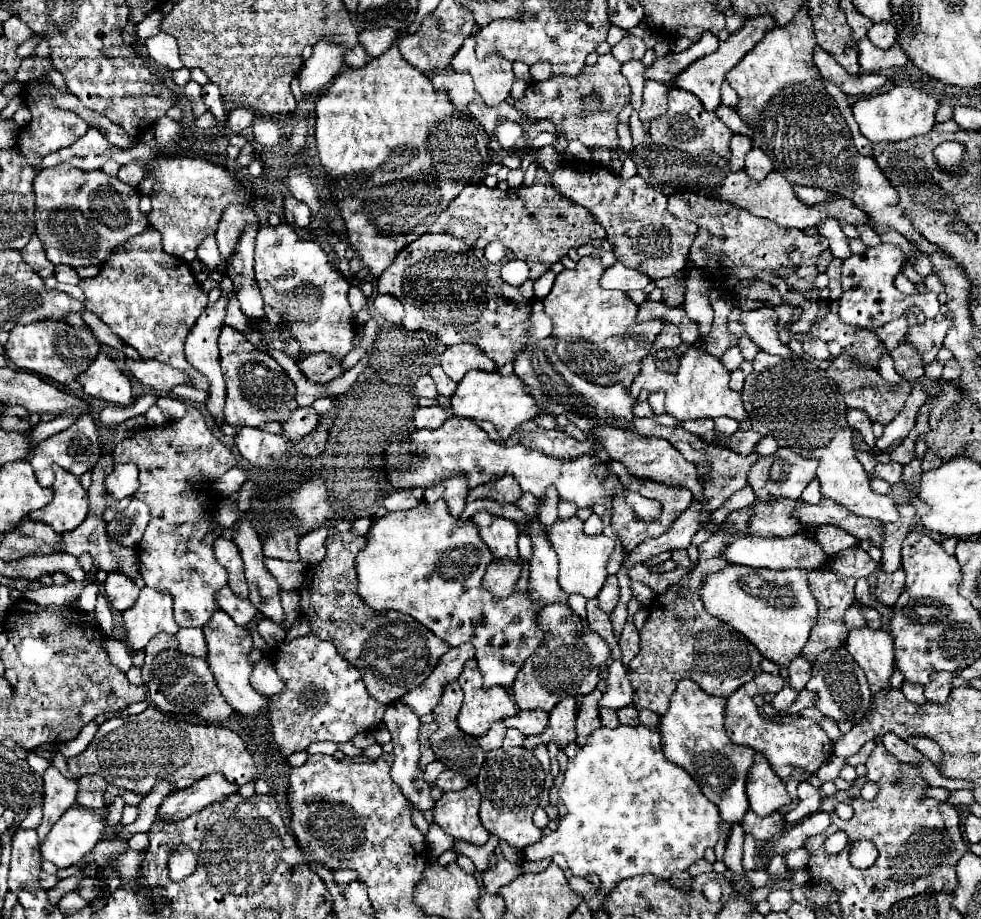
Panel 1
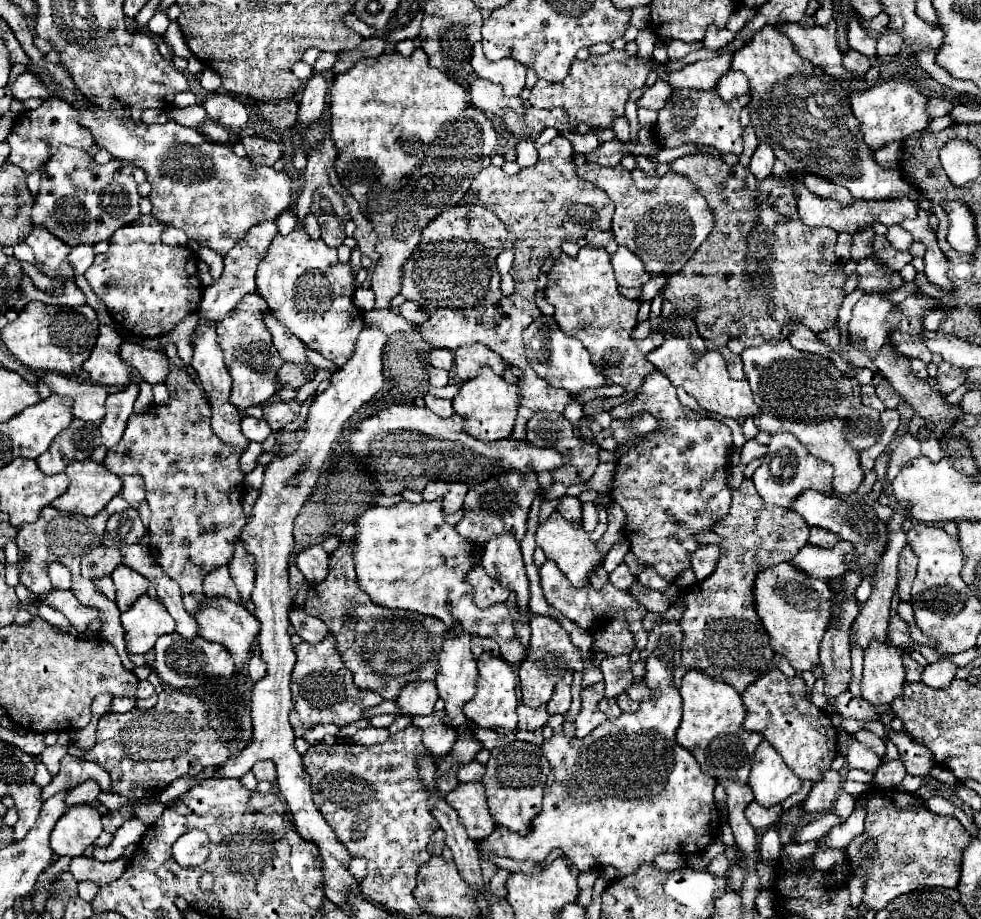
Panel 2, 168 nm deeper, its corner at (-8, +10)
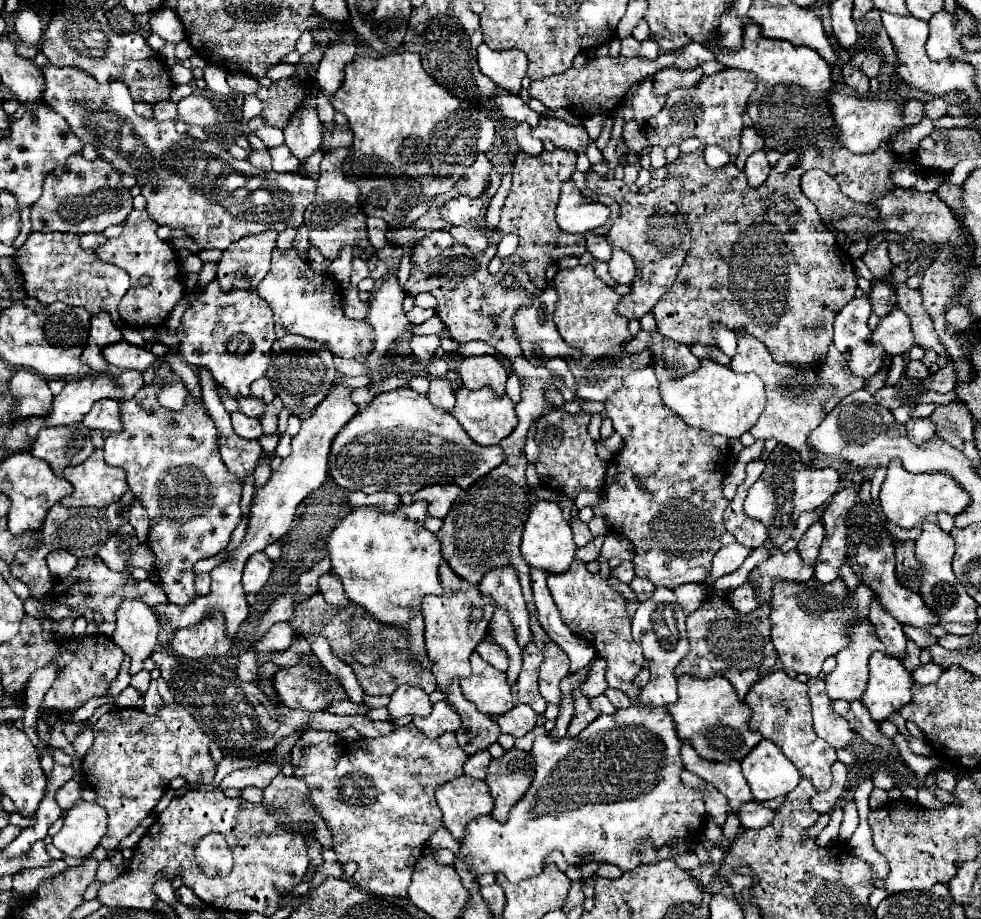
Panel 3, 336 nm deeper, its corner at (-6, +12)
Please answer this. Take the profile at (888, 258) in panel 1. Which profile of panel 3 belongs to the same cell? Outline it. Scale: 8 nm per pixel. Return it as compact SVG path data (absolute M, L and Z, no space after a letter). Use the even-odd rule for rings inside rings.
M853 298L835 318L835 348L847 358L851 370L861 378L871 378L883 364L883 348L871 342L867 320L871 304L867 298Z

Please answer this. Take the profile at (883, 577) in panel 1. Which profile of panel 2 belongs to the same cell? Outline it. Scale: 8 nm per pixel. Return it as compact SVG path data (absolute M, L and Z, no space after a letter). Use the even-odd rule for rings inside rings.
M907 544L899 554L899 588L897 588L899 598L905 602L909 602L911 598L911 582L915 578L915 570L917 570L917 556Z

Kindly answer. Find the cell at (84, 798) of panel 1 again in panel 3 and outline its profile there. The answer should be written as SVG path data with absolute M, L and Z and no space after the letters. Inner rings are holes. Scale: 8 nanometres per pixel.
M69 780L67 784L63 784L57 792L57 804L63 812L67 812L69 808L73 808L79 800L81 800L81 792L83 792L83 786L77 782L77 780Z

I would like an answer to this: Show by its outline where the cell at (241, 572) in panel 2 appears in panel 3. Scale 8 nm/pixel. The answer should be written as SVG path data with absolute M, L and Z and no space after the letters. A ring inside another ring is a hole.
M255 552L255 554L247 560L247 564L245 564L245 568L243 568L243 590L245 590L247 594L249 594L249 592L257 594L257 592L265 586L267 578L269 578L269 574L271 574L271 568L273 568L271 560L267 560L267 556L265 556L263 552Z

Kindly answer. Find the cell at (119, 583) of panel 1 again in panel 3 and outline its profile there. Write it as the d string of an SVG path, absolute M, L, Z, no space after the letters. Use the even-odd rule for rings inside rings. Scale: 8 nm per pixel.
M83 558L77 562L75 570L67 578L57 578L51 598L73 610L73 618L61 620L61 626L59 626L59 636L65 636L65 638L73 636L73 620L77 616L83 616L85 608L99 610L103 614L105 622L115 622L117 608L119 608L121 600L141 600L149 606L167 602L165 592L161 588L157 588L151 580L139 582L129 572L115 572L115 570L107 568L107 564L103 564L103 560L99 560L99 558Z

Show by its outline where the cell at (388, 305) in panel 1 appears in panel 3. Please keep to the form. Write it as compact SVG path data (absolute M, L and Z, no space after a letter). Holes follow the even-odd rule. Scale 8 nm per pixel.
M413 308L411 312L407 312L407 318L413 322L413 324L423 324L425 320L429 320L431 316L435 314L433 308Z

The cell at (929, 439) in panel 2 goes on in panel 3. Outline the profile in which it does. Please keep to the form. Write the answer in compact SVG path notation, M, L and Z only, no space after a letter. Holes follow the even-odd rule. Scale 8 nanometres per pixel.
M911 418L907 424L907 436L911 438L913 444L925 444L935 436L935 424L929 418Z

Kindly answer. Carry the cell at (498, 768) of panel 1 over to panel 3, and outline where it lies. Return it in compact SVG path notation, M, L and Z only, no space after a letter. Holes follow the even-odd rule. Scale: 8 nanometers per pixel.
M511 748L501 758L491 760L485 782L495 800L495 808L491 812L495 820L507 822L509 810L519 802L523 792L527 792L533 776L535 762L531 760L531 752Z

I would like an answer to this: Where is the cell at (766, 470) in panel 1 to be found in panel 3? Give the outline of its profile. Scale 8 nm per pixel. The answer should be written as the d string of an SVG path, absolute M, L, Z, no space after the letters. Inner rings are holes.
M777 444L777 448L767 456L765 460L763 476L749 488L747 500L745 500L745 514L753 520L763 522L769 528L769 538L773 544L783 544L799 518L805 510L815 510L819 506L825 506L831 502L831 496L839 490L839 474L835 470L813 470L807 468L793 448L787 448L785 444Z

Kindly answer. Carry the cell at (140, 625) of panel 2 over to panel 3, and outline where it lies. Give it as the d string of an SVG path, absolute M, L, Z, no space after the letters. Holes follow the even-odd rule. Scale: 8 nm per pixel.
M125 600L117 610L113 642L131 658L131 674L143 670L143 660L149 658L157 644L159 622L151 606L139 600Z

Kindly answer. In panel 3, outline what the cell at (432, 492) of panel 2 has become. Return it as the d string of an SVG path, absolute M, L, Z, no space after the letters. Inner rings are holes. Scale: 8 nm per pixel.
M433 484L433 486L425 486L419 492L413 494L413 500L425 500L429 504L429 516L435 518L445 518L451 504L455 502L455 498L459 496L461 488L455 484Z

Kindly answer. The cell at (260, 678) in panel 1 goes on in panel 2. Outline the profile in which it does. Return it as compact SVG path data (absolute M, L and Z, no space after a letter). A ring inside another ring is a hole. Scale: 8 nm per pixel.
M251 656L251 660L249 660L249 666L247 666L249 678L251 678L253 682L257 682L257 680L261 680L261 678L265 676L265 670L267 670L265 662L263 662L259 656Z

